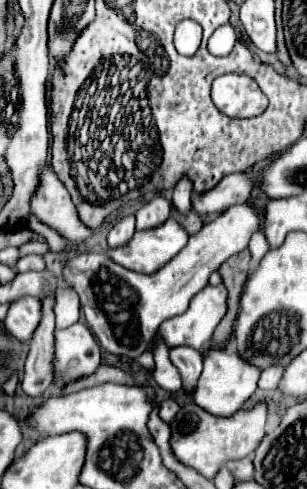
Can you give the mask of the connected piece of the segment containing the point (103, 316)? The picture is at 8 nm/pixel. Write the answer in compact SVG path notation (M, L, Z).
M249 203L233 205L215 221L205 223L199 233L189 237L189 243L179 255L151 275L129 271L103 253L79 253L65 263L63 279L77 291L89 329L101 347L113 355L137 359L149 347L157 325L185 313L195 293L209 283L211 273L215 273L231 255L247 247L251 235L259 231L261 221L263 215Z

